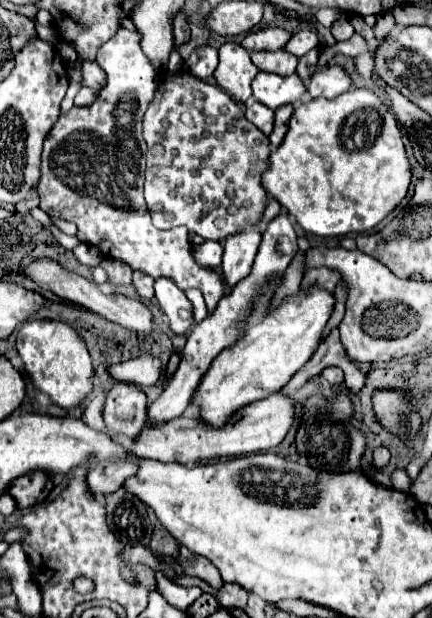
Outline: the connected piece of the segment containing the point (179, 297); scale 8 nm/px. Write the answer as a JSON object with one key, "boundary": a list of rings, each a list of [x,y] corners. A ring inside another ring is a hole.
{"boundary":[[[158,279],[154,289],[158,305],[170,319],[170,329],[174,331],[174,335],[184,335],[194,325],[192,303],[186,299],[184,291],[180,291],[170,279]]]}

